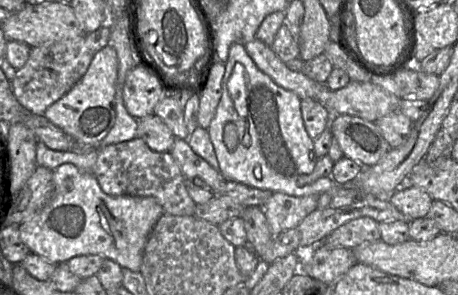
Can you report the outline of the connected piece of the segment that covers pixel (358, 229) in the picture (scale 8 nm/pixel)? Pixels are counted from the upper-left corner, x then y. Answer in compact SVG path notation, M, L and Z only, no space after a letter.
M362 217L348 221L335 229L322 245L353 249L364 242L380 239L379 223L370 217Z

